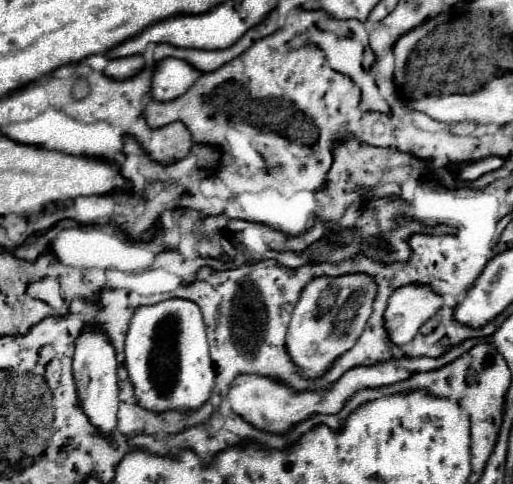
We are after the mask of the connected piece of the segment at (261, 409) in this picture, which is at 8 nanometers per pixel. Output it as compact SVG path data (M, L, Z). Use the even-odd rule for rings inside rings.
M468 339L456 347L450 347L442 357L438 359L430 359L430 357L416 357L416 359L392 359L390 365L372 365L372 367L354 367L352 371L346 371L332 389L328 391L318 391L318 393L300 393L296 395L296 391L288 391L288 387L280 387L280 383L272 383L272 379L260 379L258 375L240 375L240 379L236 379L230 387L228 393L228 403L232 407L232 411L236 415L240 415L246 423L250 423L252 427L266 431L266 433L274 433L274 435L284 435L288 433L296 423L306 421L314 415L336 415L342 411L344 403L358 391L362 389L370 389L370 387L386 387L398 381L406 381L410 379L414 373L424 373L424 371L436 371L452 361L456 361L460 355L468 353L478 341L482 339Z

